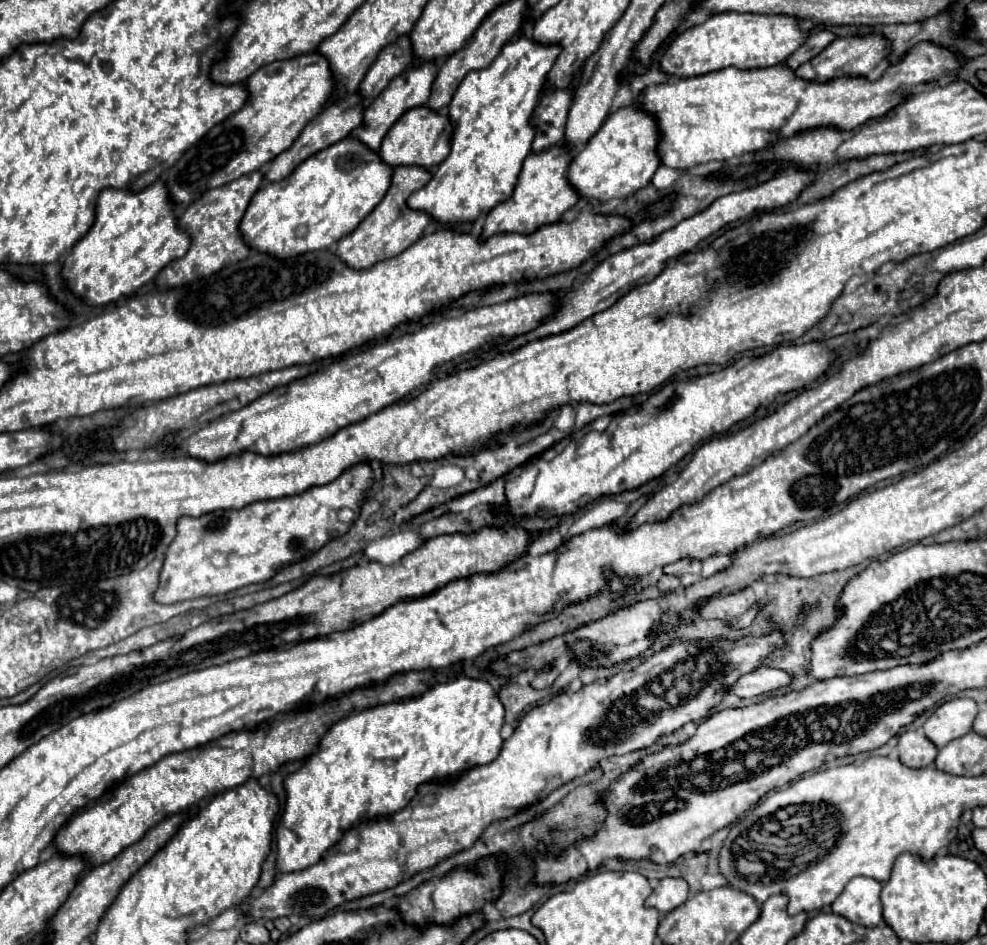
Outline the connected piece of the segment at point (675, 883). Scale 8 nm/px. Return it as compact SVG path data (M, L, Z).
M664 877L654 887L652 895L646 899L648 907L656 907L662 913L672 911L688 899L688 883L676 877Z

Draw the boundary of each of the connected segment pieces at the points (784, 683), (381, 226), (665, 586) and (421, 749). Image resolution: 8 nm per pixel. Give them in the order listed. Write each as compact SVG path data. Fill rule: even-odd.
M760 667L758 671L754 671L754 675L744 675L742 679L738 679L738 683L734 685L734 691L728 691L728 693L736 693L740 697L756 697L756 695L776 691L780 687L788 687L792 681L794 677L788 671Z
M418 165L396 167L394 175L392 175L392 185L390 185L386 197L376 205L376 209L350 235L346 235L338 241L338 249L336 249L338 257L354 269L366 269L382 259L388 259L388 257L402 253L406 247L416 243L422 237L424 229L430 225L432 217L424 211L410 209L408 197L414 191L422 189L430 181L430 177L432 175L426 167L418 167Z
M662 575L658 579L658 589L660 591L682 591L682 583L678 577L672 577L672 575Z
M464 675L448 683L438 683L414 697L352 711L348 717L336 721L322 735L318 749L306 759L306 763L284 781L288 799L276 831L278 871L300 871L318 863L350 827L356 827L360 821L386 817L406 807L420 783L446 779L472 765L494 761L504 743L500 735L502 725L504 705L494 687L486 679L470 679Z

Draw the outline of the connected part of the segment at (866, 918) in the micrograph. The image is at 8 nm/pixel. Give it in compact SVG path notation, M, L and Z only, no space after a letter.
M854 877L832 903L832 911L862 927L876 927L882 923L880 891L882 885L876 879Z

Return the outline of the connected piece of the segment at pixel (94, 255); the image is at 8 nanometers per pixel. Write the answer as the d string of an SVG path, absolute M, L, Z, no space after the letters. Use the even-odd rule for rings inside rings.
M154 181L142 191L130 189L104 189L98 197L96 205L96 221L92 229L74 245L70 255L64 261L62 277L74 291L74 295L84 297L90 305L106 305L116 301L122 295L128 295L142 287L144 283L156 279L156 275L174 259L186 255L192 239L190 233L178 225L174 215L174 201L168 195L168 187L164 181Z

